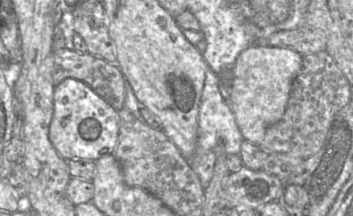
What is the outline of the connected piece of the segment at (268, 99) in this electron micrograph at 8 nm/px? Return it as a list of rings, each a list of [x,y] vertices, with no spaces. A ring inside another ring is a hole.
[[[252,45],[239,54],[232,68],[229,105],[245,141],[259,146],[268,127],[281,119],[301,66],[302,55],[288,48]]]

